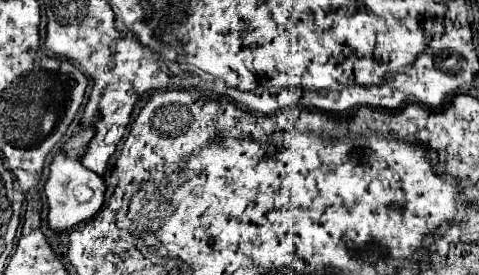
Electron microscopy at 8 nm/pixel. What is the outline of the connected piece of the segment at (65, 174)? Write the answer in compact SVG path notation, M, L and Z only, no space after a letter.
M88 129L84 133L74 135L64 145L68 155L56 155L52 165L50 165L50 177L46 181L44 193L48 197L48 207L50 207L50 211L48 211L48 229L54 231L54 233L62 233L62 231L70 229L72 225L88 221L96 211L100 211L100 207L104 203L104 181L102 181L102 177L78 163L78 157L82 155L82 149L90 141L92 133L94 131Z

